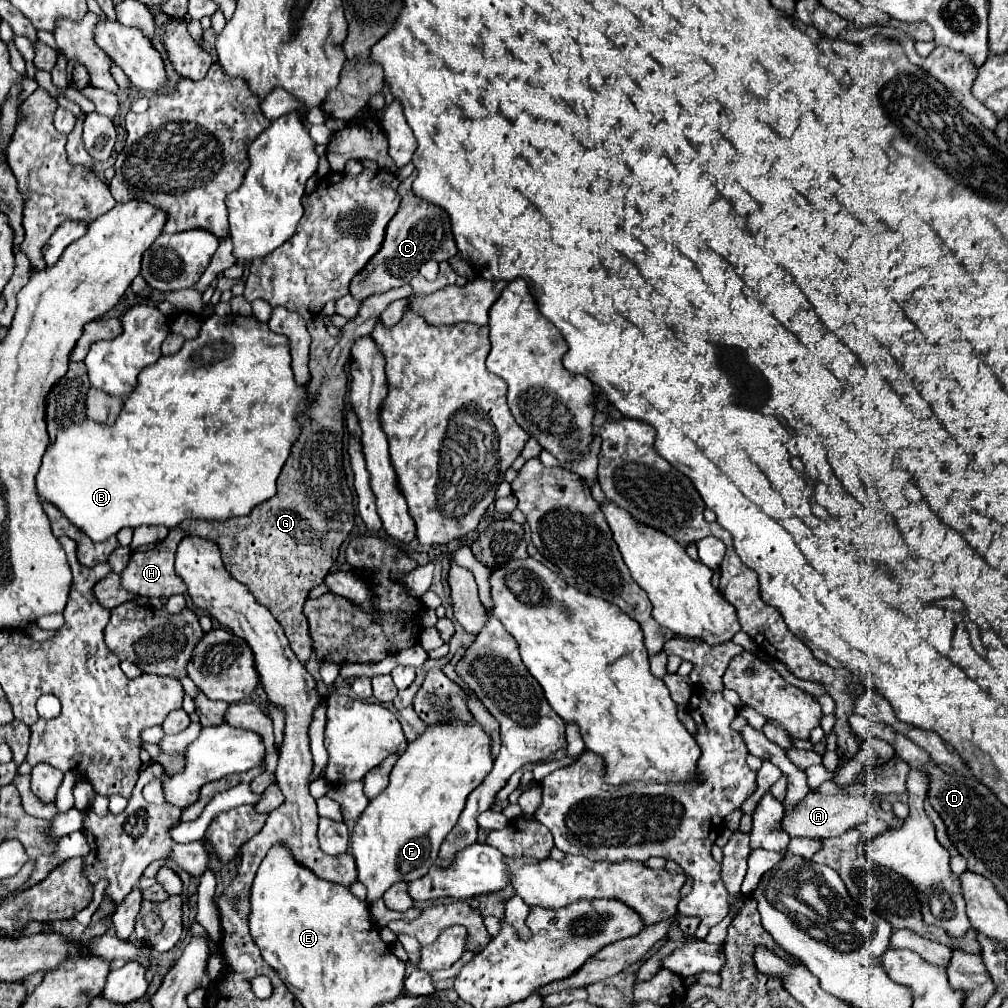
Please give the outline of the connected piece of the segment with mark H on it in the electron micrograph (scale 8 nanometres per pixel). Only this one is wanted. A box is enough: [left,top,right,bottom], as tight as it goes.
[122,527,188,597]

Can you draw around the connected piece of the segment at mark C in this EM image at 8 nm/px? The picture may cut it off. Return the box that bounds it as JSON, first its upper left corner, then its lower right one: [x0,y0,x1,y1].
[350,173,458,301]

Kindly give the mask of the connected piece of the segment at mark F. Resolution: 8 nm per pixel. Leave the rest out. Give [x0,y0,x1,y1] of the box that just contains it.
[350,719,494,903]

